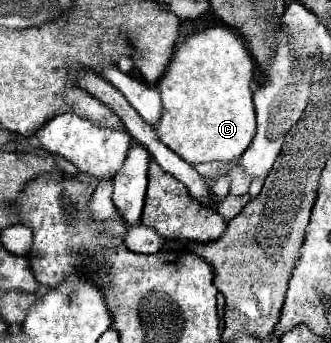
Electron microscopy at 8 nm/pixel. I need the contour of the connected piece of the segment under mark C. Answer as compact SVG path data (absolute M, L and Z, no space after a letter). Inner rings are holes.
M213 24L189 36L183 44L177 44L165 76L157 84L163 98L163 116L155 130L161 142L189 164L213 160L237 162L237 158L241 158L241 154L255 136L253 90L249 88L253 72L255 64L249 56L249 50L245 48L245 42L237 32L231 32L231 28L223 24Z

